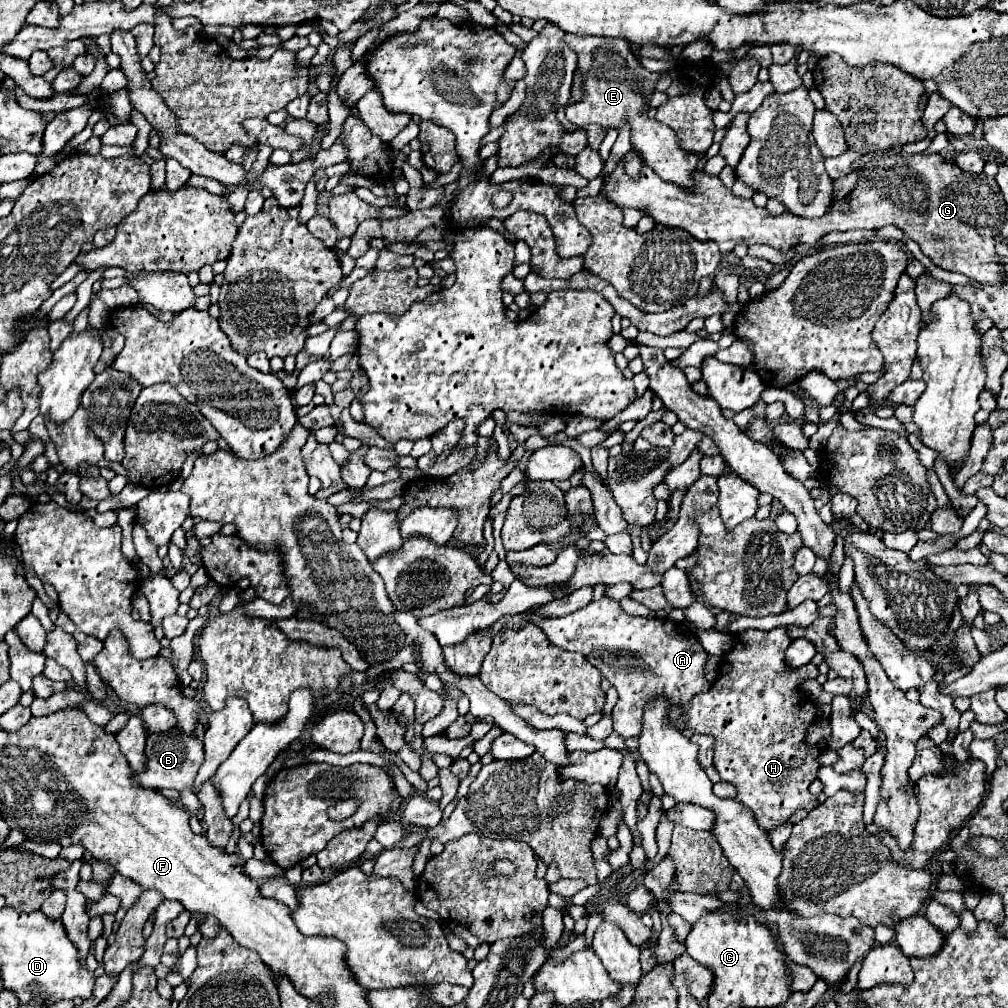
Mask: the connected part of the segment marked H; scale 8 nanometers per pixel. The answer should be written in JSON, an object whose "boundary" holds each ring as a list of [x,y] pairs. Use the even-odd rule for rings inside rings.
{"boundary":[[[773,628],[773,630],[769,630],[769,632],[763,632],[763,630],[745,630],[745,632],[741,632],[739,636],[733,638],[733,650],[725,654],[721,674],[719,674],[719,678],[711,684],[711,688],[709,688],[707,692],[703,692],[703,694],[697,694],[693,700],[689,700],[689,702],[685,702],[685,704],[681,706],[683,716],[685,716],[685,724],[687,724],[689,730],[699,732],[699,734],[711,734],[711,736],[715,738],[715,748],[713,748],[713,750],[715,750],[715,760],[713,760],[713,766],[715,766],[717,772],[721,774],[721,780],[727,780],[727,782],[731,782],[731,784],[737,788],[735,800],[743,802],[743,804],[755,814],[755,820],[759,822],[759,826],[761,826],[763,830],[771,830],[771,828],[775,828],[775,826],[785,824],[787,818],[789,818],[797,808],[813,810],[813,808],[817,806],[815,796],[811,796],[807,788],[809,788],[809,784],[815,780],[815,770],[819,768],[817,756],[819,756],[821,750],[819,750],[819,748],[809,748],[809,746],[805,746],[805,742],[803,742],[803,736],[805,736],[805,732],[807,732],[807,726],[815,720],[815,704],[813,704],[811,700],[807,700],[807,698],[801,694],[799,682],[801,682],[801,680],[815,679],[819,675],[819,670],[818,667],[811,662],[797,669],[787,668],[787,664],[785,664],[785,648],[787,648],[787,646],[789,646],[789,640],[787,640],[787,634],[783,634],[783,628]]]}

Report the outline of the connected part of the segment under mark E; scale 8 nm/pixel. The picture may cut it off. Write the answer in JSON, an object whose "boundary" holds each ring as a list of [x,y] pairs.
{"boundary":[[[565,34],[563,42],[577,54],[577,72],[583,78],[583,98],[565,108],[567,120],[575,126],[599,124],[615,130],[629,124],[633,150],[637,150],[663,180],[689,188],[691,172],[695,172],[699,158],[679,146],[679,138],[669,126],[663,126],[655,118],[647,116],[651,108],[649,98],[655,92],[661,72],[649,72],[643,68],[641,60],[631,52],[631,44],[623,42],[621,38]]]}

